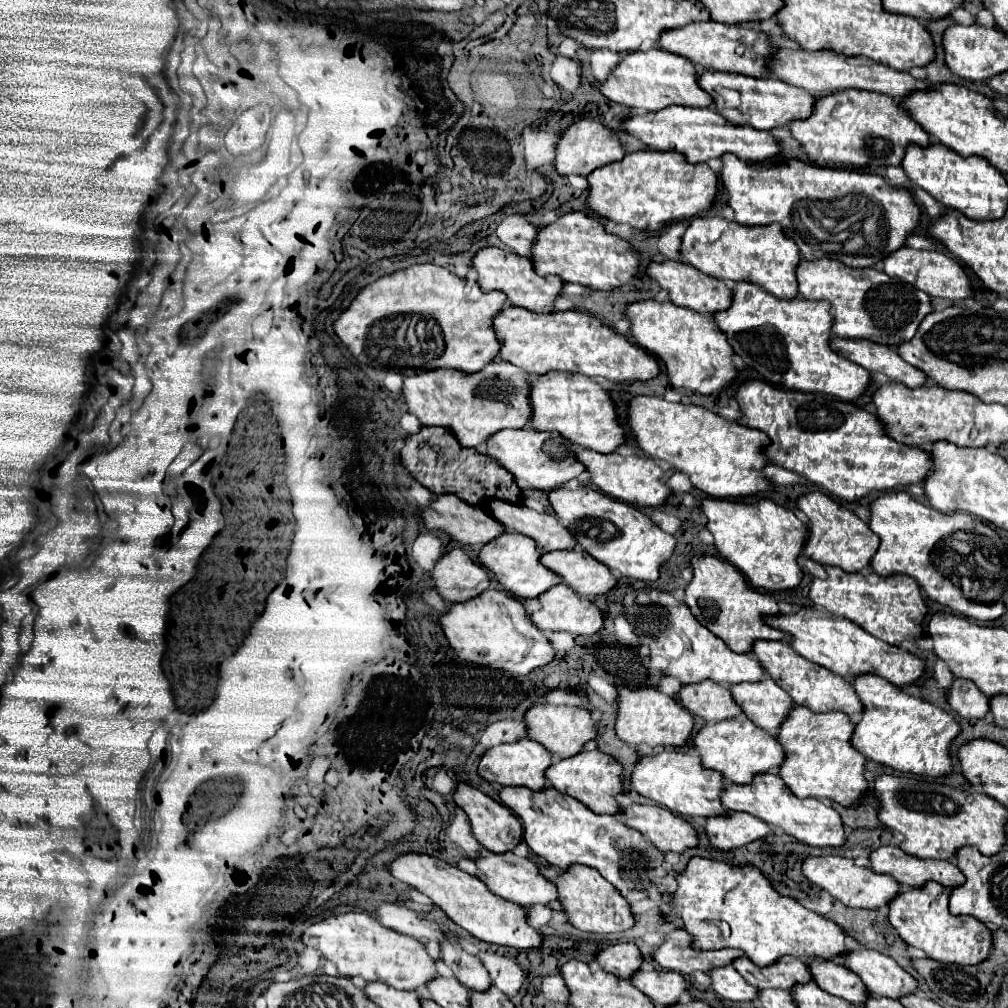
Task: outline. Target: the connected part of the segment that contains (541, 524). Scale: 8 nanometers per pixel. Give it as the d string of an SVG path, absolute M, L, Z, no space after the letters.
M496 498L488 500L486 506L492 518L496 518L506 532L518 532L532 538L544 552L576 546L576 540L572 540L564 524L560 524L560 520L550 514L538 514L524 504L512 504Z

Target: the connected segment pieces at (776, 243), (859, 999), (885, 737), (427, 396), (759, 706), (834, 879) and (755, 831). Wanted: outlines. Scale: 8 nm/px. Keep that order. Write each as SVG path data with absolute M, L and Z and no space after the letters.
M696 216L686 228L680 254L688 264L708 276L728 282L748 280L778 298L794 298L798 294L794 270L800 262L800 254L796 244L780 232L778 224L742 226L722 216Z
M810 958L808 968L812 972L814 982L822 990L826 990L828 994L850 1000L854 1004L864 1004L864 1000L868 996L866 986L846 966L832 962L832 960L826 960L826 958Z
M874 674L856 676L850 684L864 704L860 722L854 724L850 738L854 748L858 748L866 758L892 766L900 772L940 776L952 770L948 748L960 728L948 712L922 698L904 694L898 686Z
M508 362L488 364L474 374L456 372L452 368L426 370L404 378L402 398L408 412L424 426L444 426L464 448L476 448L484 444L492 432L526 426L530 418L528 380L530 376L526 372Z
M764 678L758 682L744 682L730 686L732 700L742 712L760 728L774 734L792 708L792 698L772 680Z
M808 856L802 864L802 872L812 884L820 886L832 898L840 900L850 908L880 908L888 904L896 896L896 892L900 892L898 882L890 876L876 874L864 866L856 866L854 860L842 856Z
M728 812L726 816L706 818L706 836L718 850L732 850L768 834L772 834L768 824L746 812Z

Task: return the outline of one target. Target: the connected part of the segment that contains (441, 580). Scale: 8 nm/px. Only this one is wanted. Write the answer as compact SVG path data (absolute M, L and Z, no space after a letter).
M460 548L446 552L430 570L430 578L446 602L464 602L490 586L488 572Z

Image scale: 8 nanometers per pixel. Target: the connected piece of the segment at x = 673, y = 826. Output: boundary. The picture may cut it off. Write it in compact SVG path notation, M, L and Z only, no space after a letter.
M632 804L620 812L620 818L628 828L640 832L658 850L684 852L686 848L698 844L696 830L682 816L666 808Z

